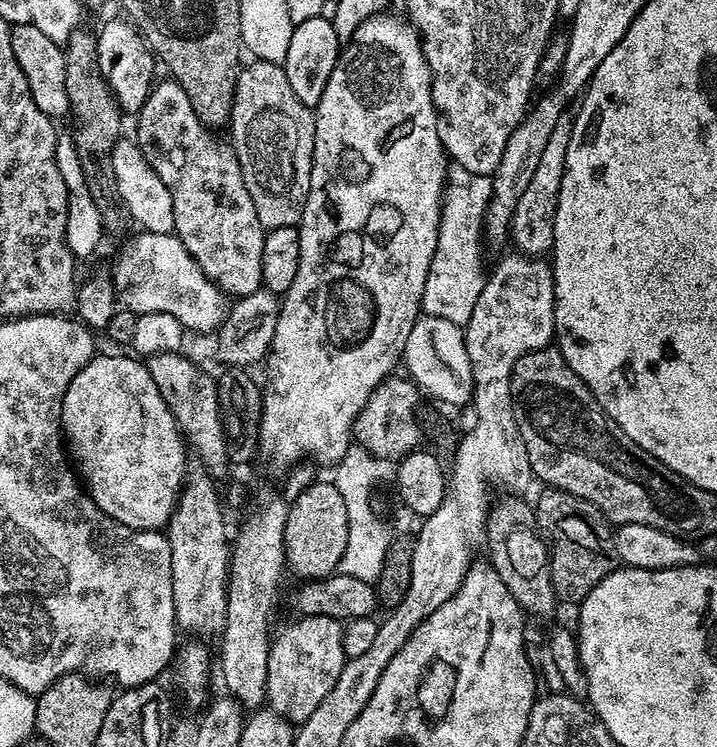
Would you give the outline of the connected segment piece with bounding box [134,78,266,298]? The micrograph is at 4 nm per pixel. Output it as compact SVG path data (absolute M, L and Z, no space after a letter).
M164 78L164 81L157 83L151 94L146 98L146 102L142 106L142 110L135 117L136 134L134 140L140 145L142 154L145 155L146 162L149 163L158 174L158 178L165 183L167 190L173 198L174 212L174 235L182 242L182 246L186 246L186 250L190 254L190 258L194 258L194 262L198 262L198 266L202 270L202 274L206 274L206 278L210 282L214 282L220 287L220 291L228 298L239 298L241 296L249 296L255 292L261 291L262 288L262 242L264 241L265 228L262 222L258 222L258 210L254 210L254 202L250 198L250 190L246 190L246 182L244 175L240 169L240 163L236 157L236 150L231 143L219 140L217 133L213 129L207 128L206 125L198 118L198 114L194 112L194 106L190 104L190 98L186 94L186 90L182 90L182 86L171 78Z

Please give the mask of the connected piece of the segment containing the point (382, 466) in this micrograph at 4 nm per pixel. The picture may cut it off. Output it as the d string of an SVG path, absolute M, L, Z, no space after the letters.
M359 446L349 447L343 460L335 465L334 483L346 502L346 513L349 518L349 537L346 539L346 550L339 564L339 575L376 582L382 572L383 560L387 558L390 533L384 529L384 524L372 505L372 491L375 490L376 483L383 478L387 468L389 471L389 461L380 460L367 448Z

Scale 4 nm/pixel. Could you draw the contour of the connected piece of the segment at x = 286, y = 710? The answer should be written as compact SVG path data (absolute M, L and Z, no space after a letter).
M305 616L297 619L297 624L292 624L280 637L271 641L268 649L268 695L266 704L273 712L277 712L284 720L293 726L303 724L314 710L334 690L334 684L338 682L338 676L344 669L344 629L341 621L325 616Z

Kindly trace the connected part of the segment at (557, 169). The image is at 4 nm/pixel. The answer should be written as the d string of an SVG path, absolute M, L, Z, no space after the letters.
M568 114L558 118L558 126L554 126L546 147L542 149L542 158L538 158L538 166L530 183L526 185L526 190L522 190L522 198L518 198L510 229L510 240L511 243L516 243L517 253L544 258L552 251L554 218L558 210L558 194L562 190L562 174L566 170L566 150L570 150L572 121L573 117Z

